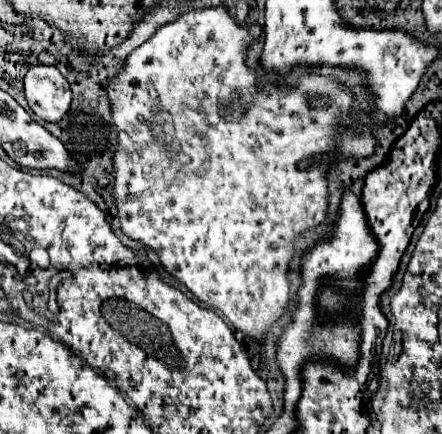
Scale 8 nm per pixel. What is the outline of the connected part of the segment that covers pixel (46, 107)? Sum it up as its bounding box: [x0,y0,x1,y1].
[23,65,71,121]

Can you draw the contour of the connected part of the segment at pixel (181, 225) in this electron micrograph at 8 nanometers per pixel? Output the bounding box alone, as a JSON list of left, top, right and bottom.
[107,5,375,339]

